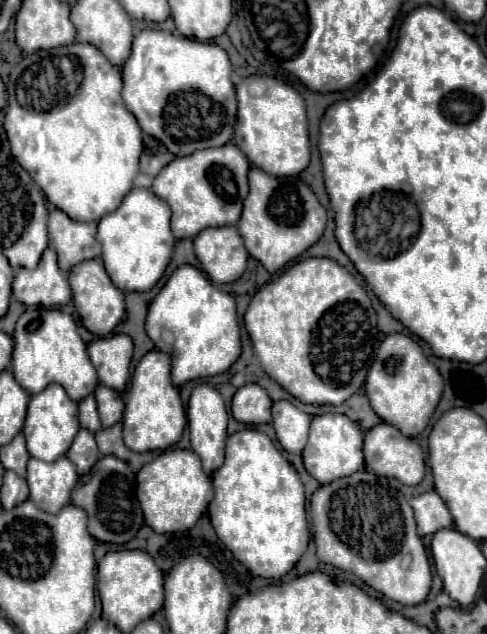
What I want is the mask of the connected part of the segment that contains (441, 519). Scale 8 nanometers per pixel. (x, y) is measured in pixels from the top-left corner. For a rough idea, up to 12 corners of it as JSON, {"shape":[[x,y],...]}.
{"shape":[[436,491],[412,497],[420,537],[454,525]]}

